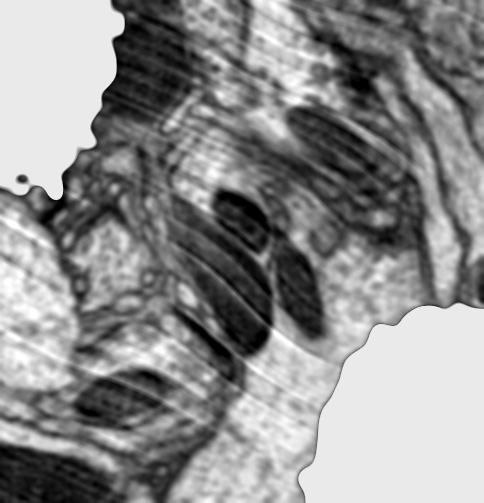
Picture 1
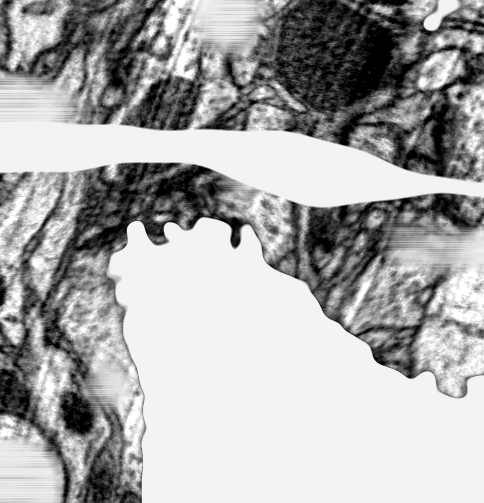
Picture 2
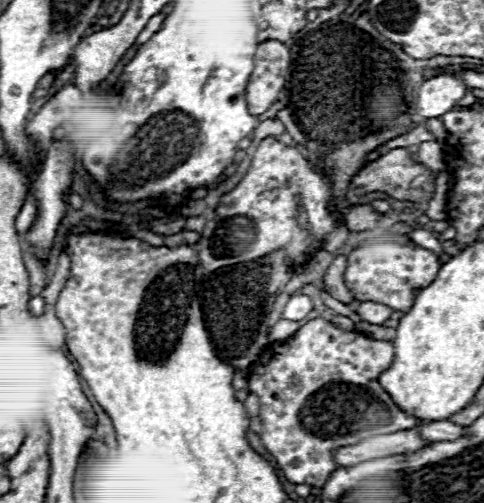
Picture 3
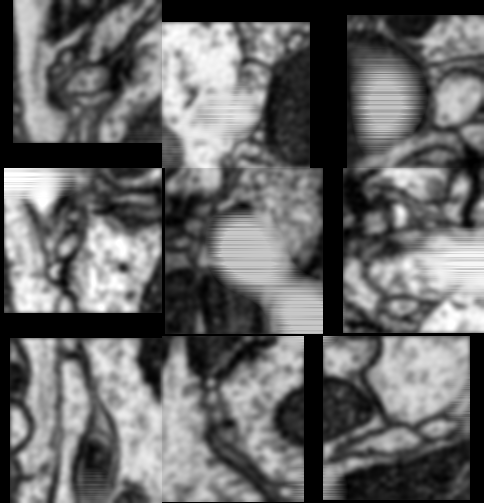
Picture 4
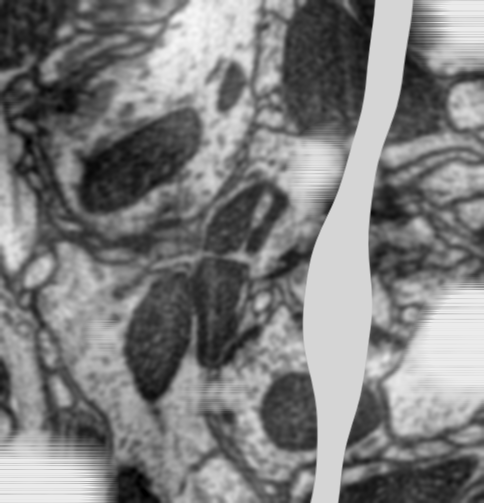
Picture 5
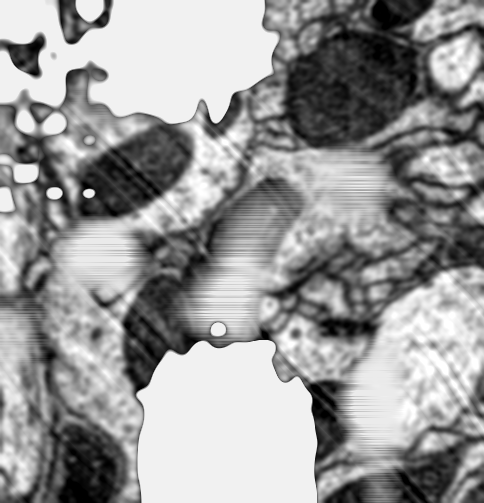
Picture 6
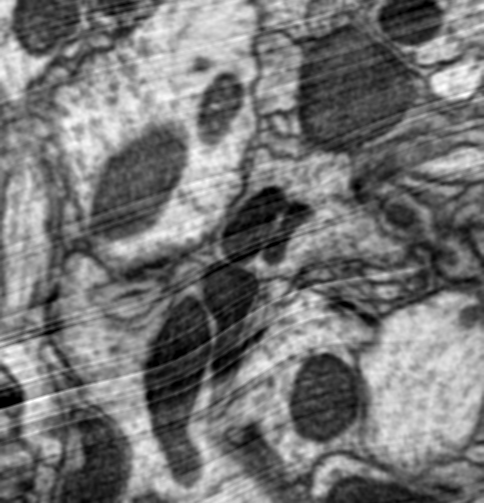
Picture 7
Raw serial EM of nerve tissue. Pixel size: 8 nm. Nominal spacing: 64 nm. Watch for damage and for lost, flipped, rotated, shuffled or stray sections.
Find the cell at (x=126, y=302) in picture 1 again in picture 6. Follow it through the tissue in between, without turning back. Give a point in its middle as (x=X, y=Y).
(x=378, y=293)

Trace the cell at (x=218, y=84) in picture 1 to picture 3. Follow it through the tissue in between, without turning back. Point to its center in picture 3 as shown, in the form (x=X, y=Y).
(x=272, y=65)

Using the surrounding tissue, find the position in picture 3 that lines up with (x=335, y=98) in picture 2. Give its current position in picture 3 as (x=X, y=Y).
(x=341, y=129)

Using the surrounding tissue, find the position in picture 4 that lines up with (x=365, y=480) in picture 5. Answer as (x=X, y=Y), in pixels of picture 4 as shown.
(x=358, y=472)

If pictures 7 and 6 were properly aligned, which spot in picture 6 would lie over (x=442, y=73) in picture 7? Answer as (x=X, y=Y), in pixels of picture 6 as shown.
(x=441, y=47)

